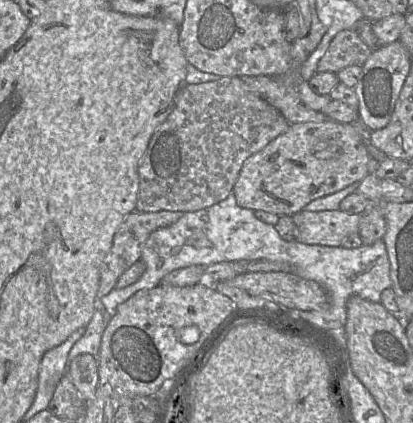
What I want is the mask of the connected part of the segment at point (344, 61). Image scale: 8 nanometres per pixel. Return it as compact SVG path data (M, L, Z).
M355 29L338 32L317 64L317 72L338 73L348 66L362 66L371 50Z

